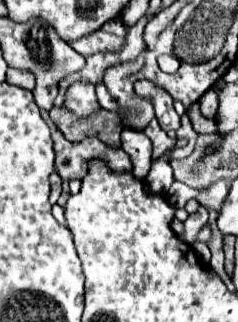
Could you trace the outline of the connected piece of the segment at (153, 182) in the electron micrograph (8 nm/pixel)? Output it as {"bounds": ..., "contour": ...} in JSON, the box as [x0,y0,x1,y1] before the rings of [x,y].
{"bounds":[145,151,173,193],"contour":[[[169,151],[161,155],[159,159],[153,159],[151,171],[145,179],[147,189],[153,193],[167,193],[173,183],[173,169],[171,169],[171,155]]]}

